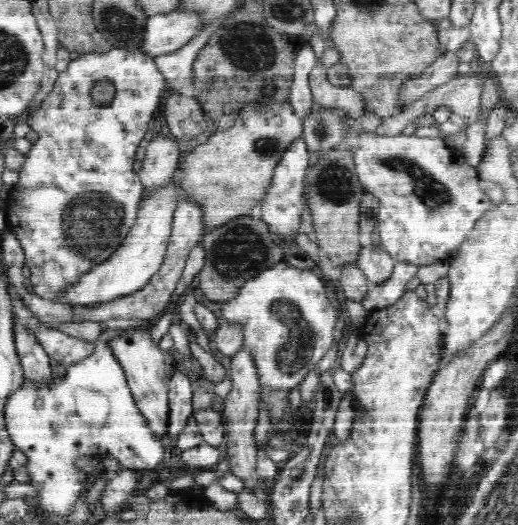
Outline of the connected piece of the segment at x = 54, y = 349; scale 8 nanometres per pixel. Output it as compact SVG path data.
M39 331L36 340L44 347L50 359L63 367L71 367L81 363L91 355L93 344L73 337L66 332Z

